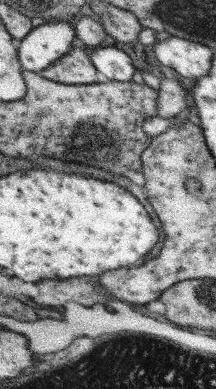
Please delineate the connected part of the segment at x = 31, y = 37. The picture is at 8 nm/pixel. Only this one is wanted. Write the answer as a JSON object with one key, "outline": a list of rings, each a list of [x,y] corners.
{"outline":[[[56,20],[34,27],[18,46],[18,58],[29,71],[43,71],[78,44],[75,28]]]}

